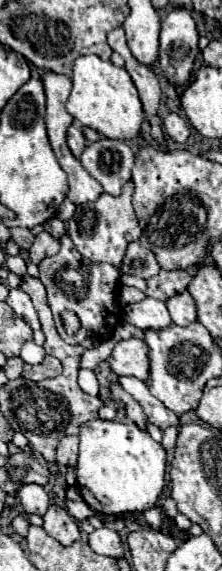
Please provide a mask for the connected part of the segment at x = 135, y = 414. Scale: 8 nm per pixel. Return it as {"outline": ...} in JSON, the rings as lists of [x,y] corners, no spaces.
{"outline":[[[113,384],[111,386],[111,392],[115,394],[115,398],[119,398],[123,404],[125,404],[125,410],[127,410],[127,418],[131,418],[141,430],[145,428],[145,424],[147,424],[147,416],[145,416],[145,412],[141,410],[141,406],[133,400],[133,396],[129,396],[119,384]]]}

